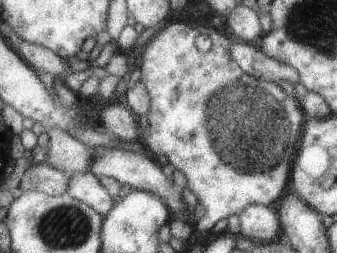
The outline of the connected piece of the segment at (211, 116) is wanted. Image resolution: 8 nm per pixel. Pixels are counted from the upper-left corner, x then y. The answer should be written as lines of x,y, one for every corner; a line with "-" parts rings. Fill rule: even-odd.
178,21
168,23
163,31
159,31
156,37
146,45
147,49
142,57
142,83
145,85
150,98
150,109
146,114
149,120
149,133
141,133
141,142
148,154
154,158
164,155
175,166
175,170
181,171
185,175
187,186
197,196
199,204
205,208
205,217
195,225
195,236
211,231
213,226
221,219
228,219
232,215
240,216
243,213
243,209
249,207
249,205
269,206
277,199
283,199
287,195
292,181
293,162
298,152
303,125
307,121
307,114
301,107
301,103
287,95
279,84
259,80
254,76
248,75
235,63
230,57
228,49
231,45
231,40
227,39
225,35
221,35
215,28
205,27
205,25
189,25
185,21

